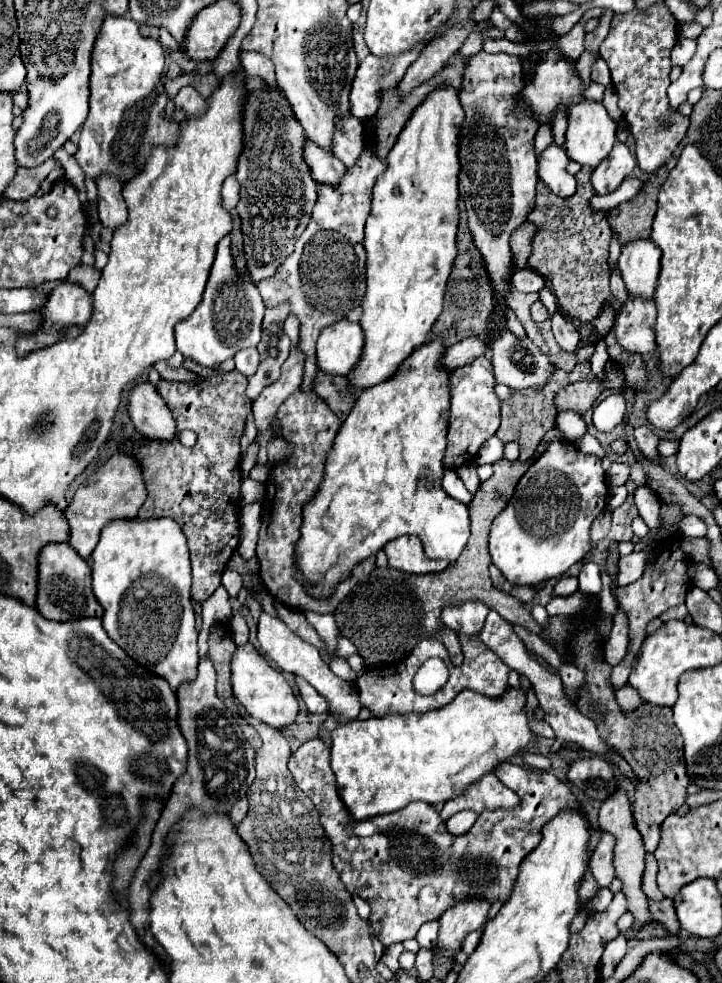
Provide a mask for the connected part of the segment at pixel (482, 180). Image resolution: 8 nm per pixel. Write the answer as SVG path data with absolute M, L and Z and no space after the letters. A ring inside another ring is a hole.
M479 52L469 58L469 68L465 72L465 82L459 92L461 106L465 110L465 122L461 130L461 146L459 146L459 192L465 202L465 210L469 216L469 228L475 236L475 244L485 258L485 266L491 278L491 286L495 290L497 306L493 306L493 322L499 322L499 328L507 324L505 304L513 276L513 252L509 246L511 234L527 220L527 214L535 206L535 184L537 184L537 156L533 152L533 138L537 132L537 124L527 110L523 100L517 100L519 88L523 88L523 66L519 56L509 54L487 54Z

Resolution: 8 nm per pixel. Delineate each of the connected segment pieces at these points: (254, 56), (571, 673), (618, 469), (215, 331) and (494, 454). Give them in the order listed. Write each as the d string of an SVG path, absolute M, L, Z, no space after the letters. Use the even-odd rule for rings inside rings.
M241 52L241 64L247 76L259 76L267 80L271 86L275 84L275 68L273 62L261 52Z
M563 664L559 668L559 676L563 680L565 692L569 692L569 696L575 698L575 690L583 684L583 672L579 672L579 668L575 668L571 664Z
M613 462L608 471L610 487L624 485L629 478L630 469L628 464Z
M225 236L217 244L215 262L211 266L207 288L199 306L185 322L181 322L175 328L177 350L183 354L183 358L193 360L199 366L215 368L225 360L233 358L239 350L259 344L263 312L265 312L265 306L257 286L247 276L241 278L233 268L231 240L229 236Z
M497 436L483 442L483 446L477 452L477 464L495 464L501 458L503 458L503 442Z

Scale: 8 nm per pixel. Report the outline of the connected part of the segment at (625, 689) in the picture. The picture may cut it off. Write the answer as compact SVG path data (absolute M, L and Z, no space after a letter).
M629 684L617 688L617 690L615 690L615 698L617 698L617 702L619 702L619 706L621 706L623 712L633 710L635 706L639 706L639 704L643 702L641 696L639 696L639 692L637 692L633 686L629 686Z

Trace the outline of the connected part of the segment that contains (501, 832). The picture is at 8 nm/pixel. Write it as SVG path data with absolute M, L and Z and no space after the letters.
M317 736L291 754L289 772L321 814L325 834L333 844L333 866L341 882L351 894L361 896L371 906L369 922L383 946L415 938L421 924L437 920L457 900L483 896L491 902L507 902L519 864L539 844L541 828L559 810L579 804L557 776L505 762L501 766L501 782L515 786L515 794L521 798L519 808L479 814L473 828L457 838L449 834L431 804L413 802L399 812L377 818L375 834L363 838L353 832L355 818L337 794L335 774L329 762L331 750L325 740Z

